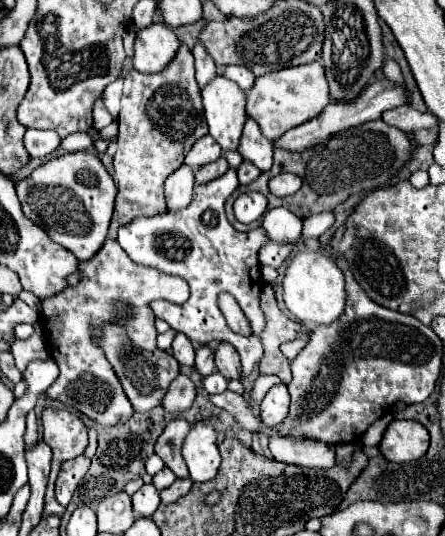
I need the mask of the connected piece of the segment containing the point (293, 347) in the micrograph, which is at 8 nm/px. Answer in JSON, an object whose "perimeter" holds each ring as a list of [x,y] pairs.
{"perimeter":[[[299,335],[295,341],[285,343],[285,345],[281,347],[281,351],[285,353],[285,357],[287,357],[289,361],[293,361],[293,359],[299,355],[299,351],[307,345],[307,341],[309,341],[309,335]]]}

